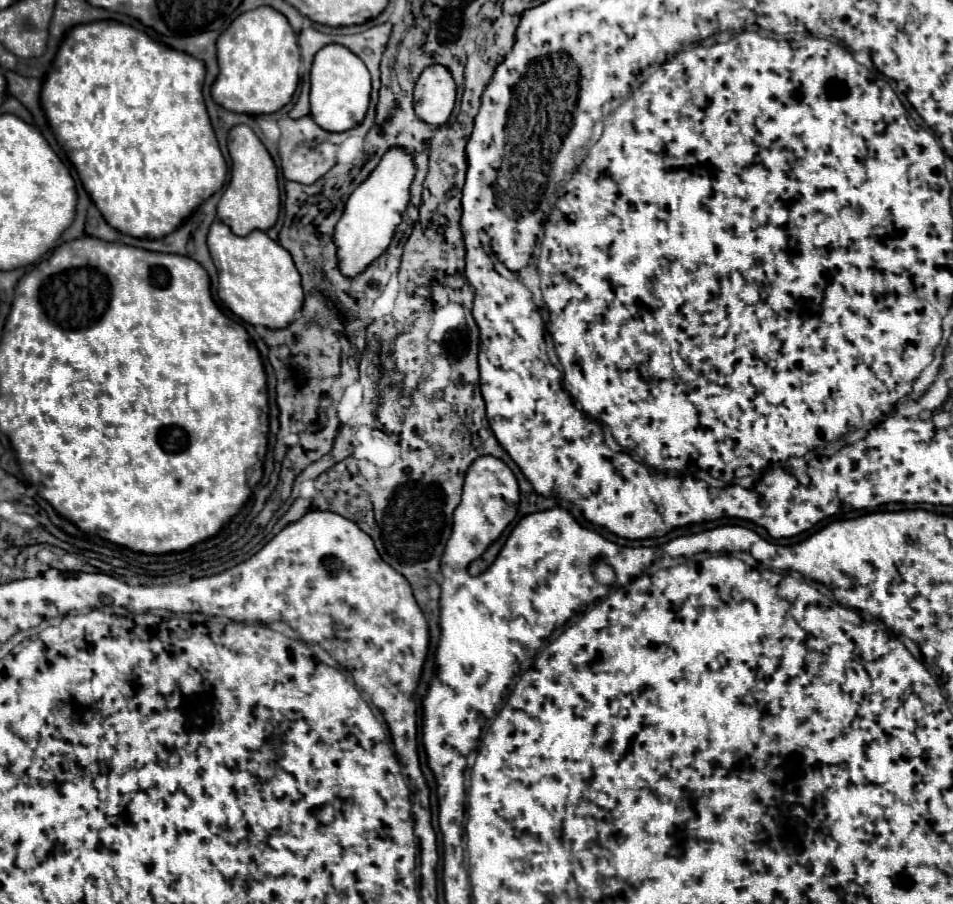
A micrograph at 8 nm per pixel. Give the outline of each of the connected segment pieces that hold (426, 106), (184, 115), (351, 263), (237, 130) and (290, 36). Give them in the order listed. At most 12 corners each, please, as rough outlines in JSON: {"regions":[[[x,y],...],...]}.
{"regions":[[[429,65],[415,83],[415,113],[429,125],[447,123],[455,81]],[[73,27],[41,107],[113,229],[223,187],[203,61]],[[391,147],[335,225],[339,271],[379,259],[409,205],[415,161]],[[247,125],[227,137],[217,217],[235,233],[279,217],[277,169]],[[271,7],[217,39],[217,105],[275,113],[299,83],[297,35]]]}

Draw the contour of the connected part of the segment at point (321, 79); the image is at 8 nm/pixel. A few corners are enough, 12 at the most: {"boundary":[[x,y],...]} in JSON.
{"boundary":[[337,43],[311,67],[311,117],[341,133],[367,113],[371,75]]}

